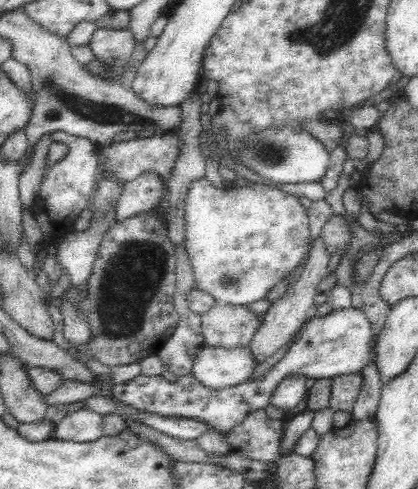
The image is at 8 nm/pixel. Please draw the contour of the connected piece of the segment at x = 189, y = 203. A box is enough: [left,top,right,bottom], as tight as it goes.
[184,178,310,306]

